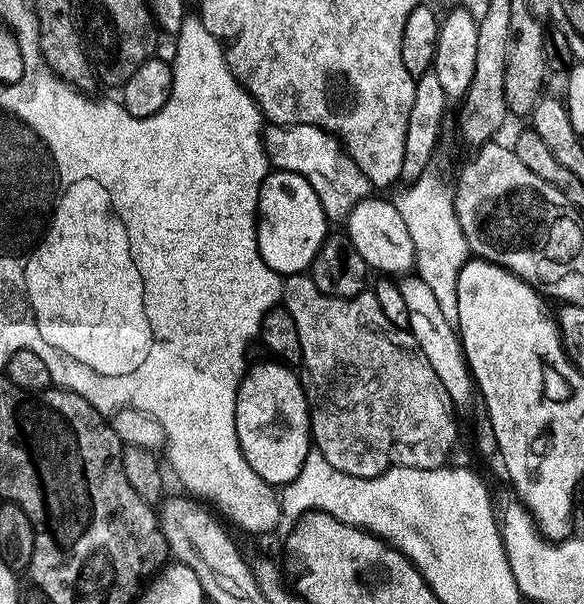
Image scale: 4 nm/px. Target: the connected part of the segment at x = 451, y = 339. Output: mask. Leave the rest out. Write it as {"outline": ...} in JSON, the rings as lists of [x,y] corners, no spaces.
{"outline":[[[408,276],[399,283],[402,296],[406,296],[406,308],[410,308],[410,324],[414,340],[418,340],[418,348],[426,352],[426,360],[430,360],[430,368],[438,372],[438,380],[446,384],[446,392],[450,392],[450,400],[457,408],[464,408],[474,398],[474,383],[472,371],[468,369],[468,362],[464,359],[464,347],[460,343],[460,336],[455,327],[445,319],[434,292],[419,276]]]}

